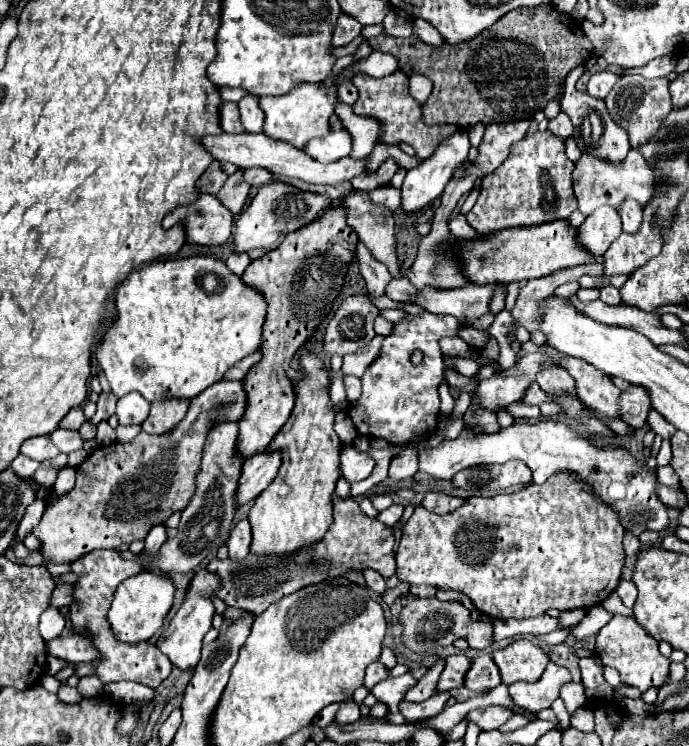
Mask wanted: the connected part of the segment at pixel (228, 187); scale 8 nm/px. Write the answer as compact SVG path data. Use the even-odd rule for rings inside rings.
M238 170L236 174L232 174L232 176L226 180L226 184L222 186L222 190L216 194L216 198L218 198L232 214L240 214L240 212L242 212L244 202L246 202L246 196L248 196L248 190L250 190L250 186L244 184L242 172L244 172L244 170Z

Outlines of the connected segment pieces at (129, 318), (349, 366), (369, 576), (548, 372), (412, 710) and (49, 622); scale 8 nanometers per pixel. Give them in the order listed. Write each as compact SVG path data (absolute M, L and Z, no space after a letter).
M210 256L152 262L142 270L132 272L118 286L114 302L116 320L104 330L96 348L96 360L118 398L136 390L150 402L158 398L190 400L220 380L232 364L260 350L266 300L260 292L246 286L240 276L232 274L222 260Z
M374 336L374 340L370 344L366 344L360 352L354 352L352 356L344 356L344 364L342 364L342 374L352 374L352 376L362 376L364 370L376 360L376 356L380 354L380 346L382 346L382 336Z
M364 570L364 578L366 578L366 586L370 590L374 590L378 596L384 596L386 582L384 582L384 578L376 570Z
M542 368L538 374L538 386L550 396L570 396L576 394L576 384L564 368Z
M434 692L424 702L402 702L400 704L400 712L406 716L408 722L426 720L426 718L438 716L444 710L448 700L450 700L450 692Z
M50 606L42 616L40 616L40 634L42 638L48 642L56 636L60 636L64 630L64 616L54 608Z

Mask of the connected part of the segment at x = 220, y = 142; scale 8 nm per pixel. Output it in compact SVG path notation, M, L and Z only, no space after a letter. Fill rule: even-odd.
M222 132L220 136L204 136L204 140L200 140L204 144L204 150L210 152L214 156L214 160L218 162L230 162L238 168L266 168L272 174L278 176L288 176L288 178L302 178L304 182L310 184L340 184L340 182L348 182L350 178L364 174L364 162L366 160L354 160L350 156L346 156L344 160L336 160L330 164L320 164L316 160L312 160L304 150L294 148L288 142L278 142L268 138L266 134L226 134Z

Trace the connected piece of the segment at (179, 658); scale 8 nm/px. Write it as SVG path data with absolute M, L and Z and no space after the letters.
M200 570L194 580L190 582L190 588L188 588L188 594L186 594L186 600L184 604L180 606L180 610L176 612L176 616L172 618L170 626L164 630L160 642L156 644L162 654L166 654L170 658L170 662L180 668L180 670L192 670L198 666L200 662L200 648L202 648L202 638L204 634L212 628L212 614L214 614L214 604L210 600L212 594L216 594L220 586L220 580L216 574L210 574L206 570Z

